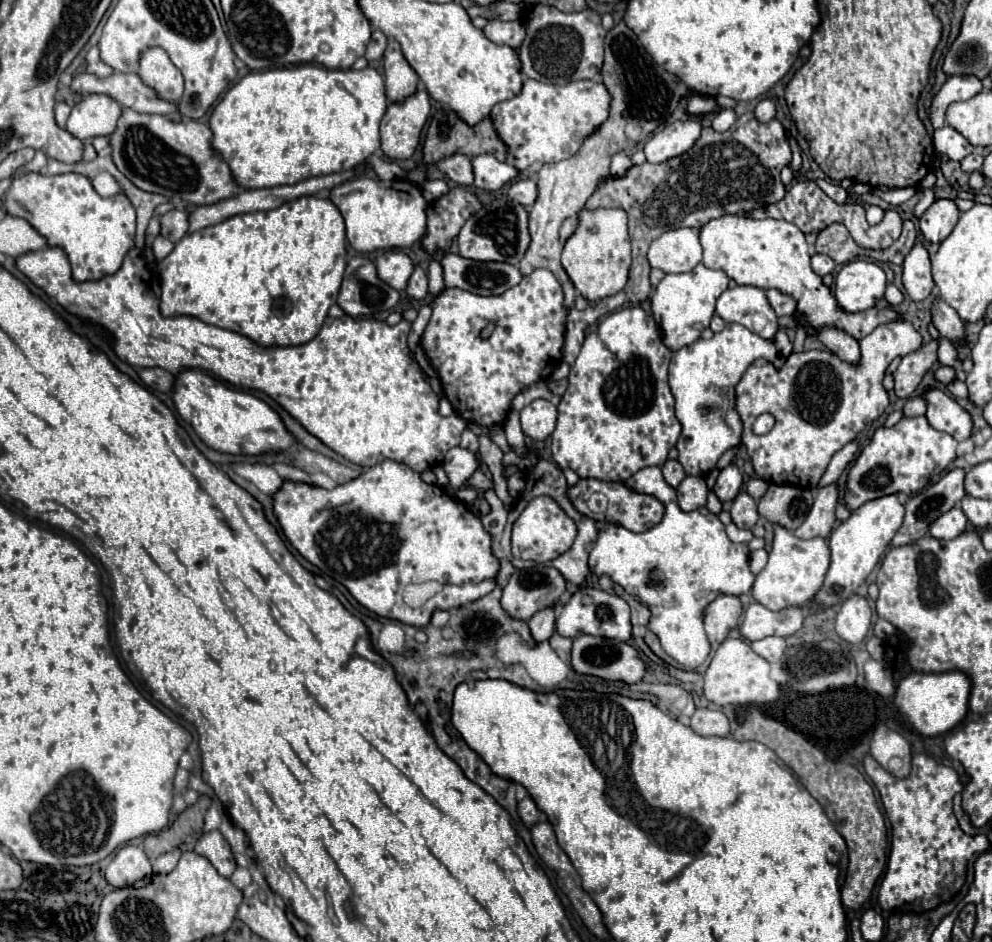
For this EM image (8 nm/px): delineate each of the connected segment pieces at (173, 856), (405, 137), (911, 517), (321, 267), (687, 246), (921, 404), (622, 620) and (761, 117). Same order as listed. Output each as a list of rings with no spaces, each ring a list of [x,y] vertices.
[[[175,848],[175,850],[167,852],[167,854],[161,854],[161,856],[153,862],[153,872],[155,872],[155,874],[167,874],[167,872],[171,872],[171,870],[177,866],[179,858],[181,858],[181,850],[179,850],[179,848]]]
[[[423,88],[401,102],[391,102],[381,120],[381,150],[389,158],[411,158],[429,112],[429,94]]]
[[[951,470],[935,484],[927,486],[925,490],[911,496],[905,504],[905,520],[891,546],[905,546],[913,540],[919,540],[929,532],[929,524],[937,520],[937,516],[949,512],[949,508],[957,506],[957,502],[965,496],[963,490],[963,476],[965,470]]]
[[[303,196],[291,202],[281,204],[275,210],[267,210],[267,212],[251,212],[251,214],[237,214],[231,216],[219,224],[213,224],[209,228],[201,228],[193,234],[187,234],[181,242],[175,244],[175,248],[171,250],[171,254],[161,260],[157,264],[157,272],[161,278],[161,314],[163,316],[195,316],[207,324],[219,326],[219,328],[227,328],[233,330],[241,336],[247,336],[249,340],[253,340],[259,346],[299,346],[305,344],[309,340],[313,340],[323,324],[323,320],[327,318],[329,308],[337,302],[339,296],[339,286],[343,280],[343,272],[345,272],[345,224],[343,224],[343,216],[341,212],[333,206],[331,200],[327,198],[313,198],[313,196]]]
[[[679,228],[661,234],[649,248],[651,268],[663,272],[691,272],[701,262],[703,250],[699,232],[693,228]]]
[[[911,396],[911,398],[907,398],[907,402],[905,402],[905,406],[903,406],[903,416],[907,416],[907,418],[913,418],[913,416],[921,416],[921,414],[925,414],[925,400],[923,398],[919,398],[919,396]]]
[[[581,586],[571,600],[565,604],[557,618],[557,632],[567,638],[577,638],[579,634],[591,634],[601,638],[613,638],[627,642],[631,638],[631,622],[629,622],[629,606],[623,598],[609,594],[595,586]]]
[[[761,100],[755,108],[755,118],[759,122],[769,122],[775,116],[775,104],[771,100]]]

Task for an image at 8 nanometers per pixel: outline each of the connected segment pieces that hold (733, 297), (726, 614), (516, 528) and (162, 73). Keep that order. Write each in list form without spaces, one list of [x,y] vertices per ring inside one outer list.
[[[735,286],[725,290],[717,300],[717,314],[725,322],[741,324],[763,338],[773,338],[777,332],[777,316],[765,298],[765,292],[755,286]]]
[[[721,594],[717,600],[713,600],[705,610],[705,632],[711,642],[711,654],[717,650],[717,646],[727,638],[727,634],[739,624],[741,618],[741,602],[737,596]]]
[[[539,496],[529,502],[529,506],[513,524],[513,538],[511,538],[513,556],[533,562],[551,562],[571,548],[575,536],[577,536],[575,522],[565,516],[565,512],[555,504],[555,500],[547,496]]]
[[[159,46],[147,48],[141,54],[139,62],[139,78],[143,84],[149,84],[161,96],[161,100],[173,100],[179,102],[183,94],[183,76],[175,68],[175,64],[169,60],[167,52]]]

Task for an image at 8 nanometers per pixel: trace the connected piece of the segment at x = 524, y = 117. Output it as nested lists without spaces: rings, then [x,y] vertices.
[[[525,78],[519,96],[495,104],[491,110],[491,120],[507,144],[507,164],[527,170],[531,164],[559,162],[573,156],[585,136],[591,136],[609,118],[611,96],[601,78],[575,80],[573,84],[541,84],[537,80]]]

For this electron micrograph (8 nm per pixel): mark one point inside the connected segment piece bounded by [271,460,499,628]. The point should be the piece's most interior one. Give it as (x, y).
(387, 528)

